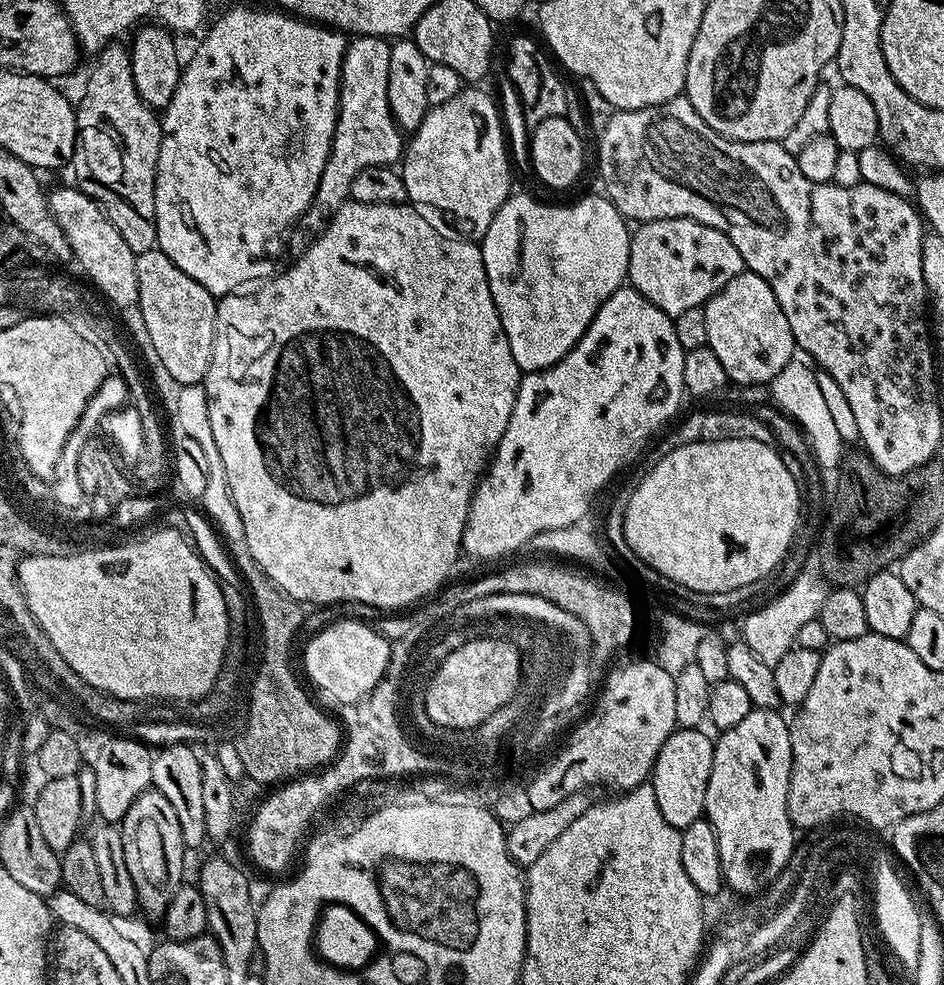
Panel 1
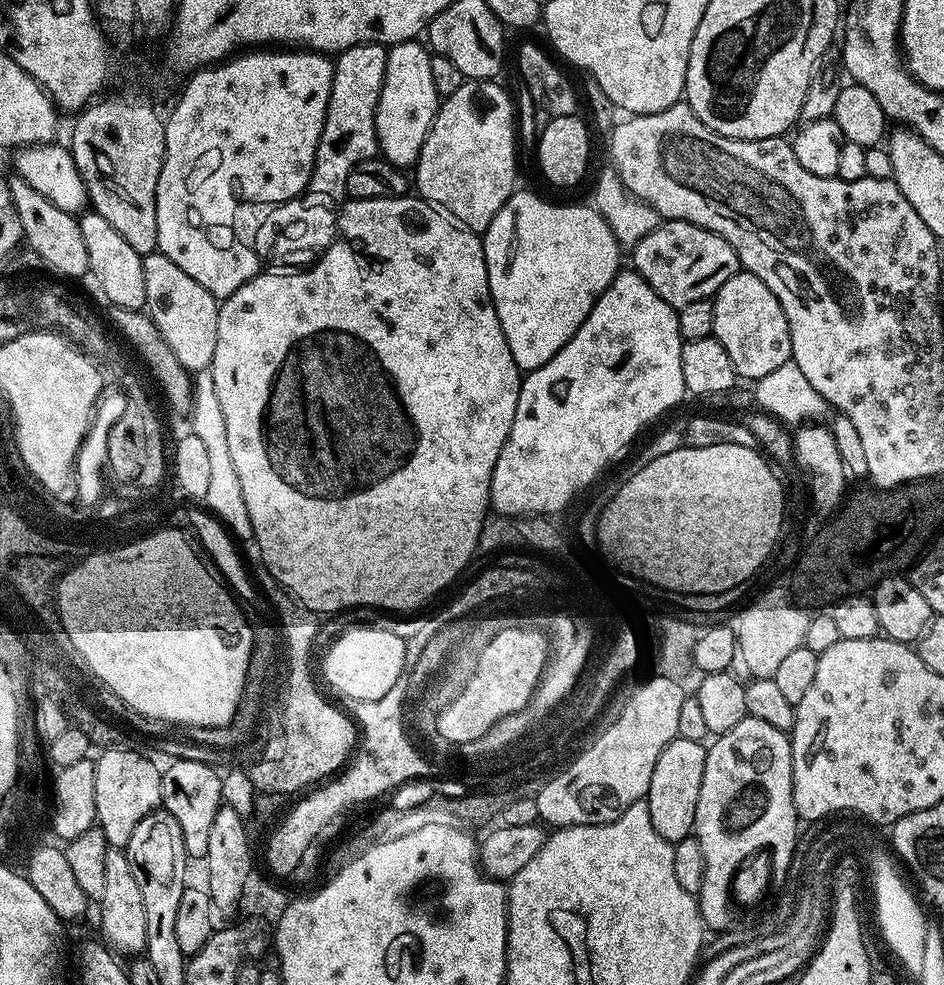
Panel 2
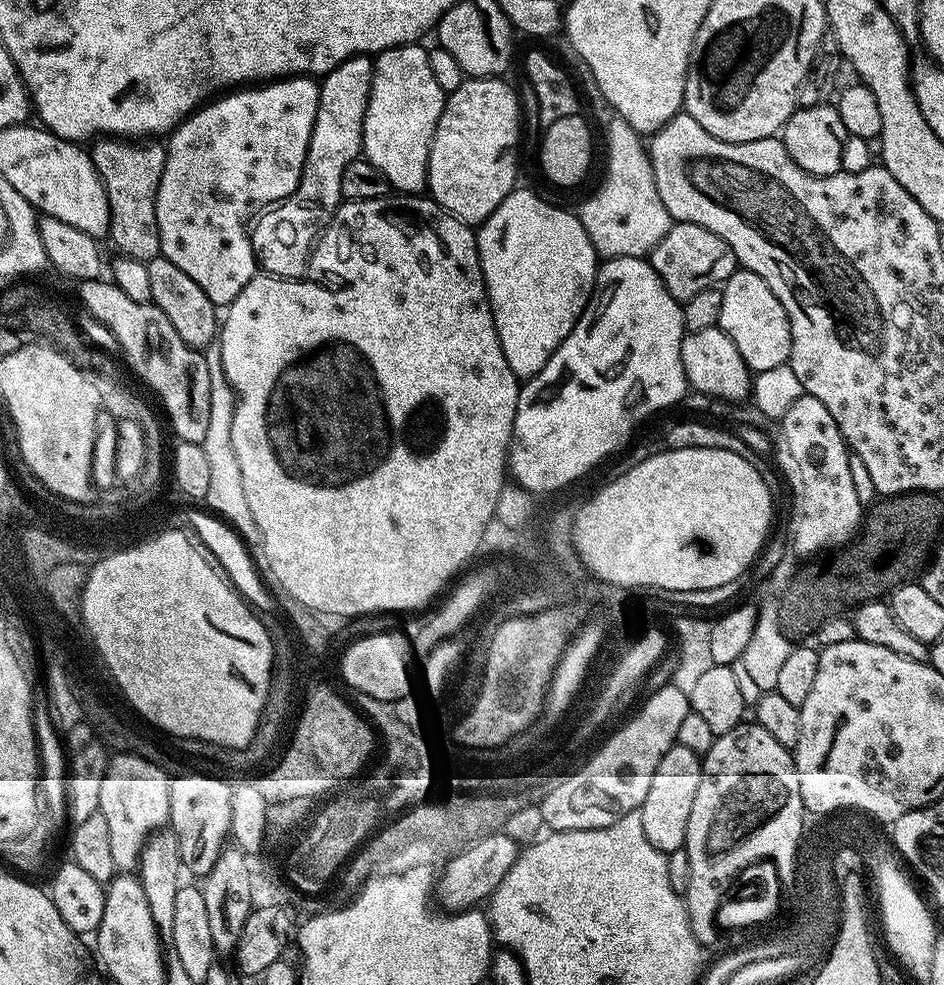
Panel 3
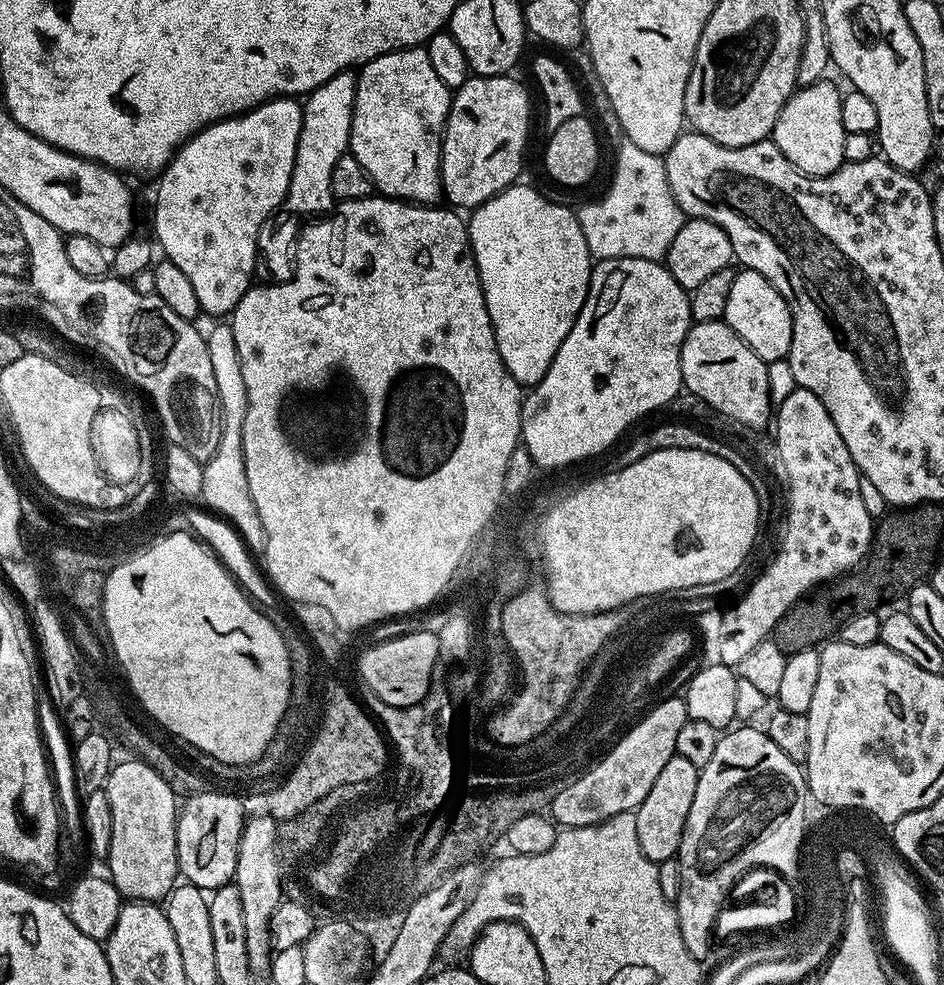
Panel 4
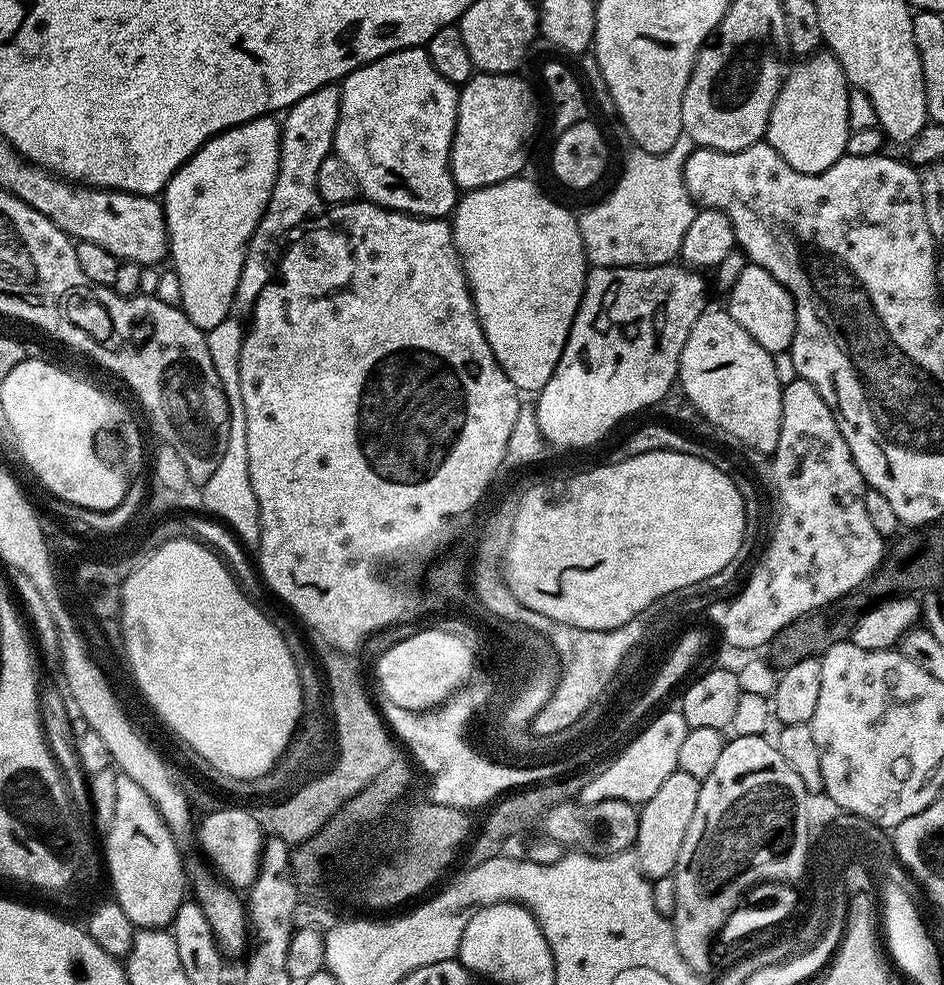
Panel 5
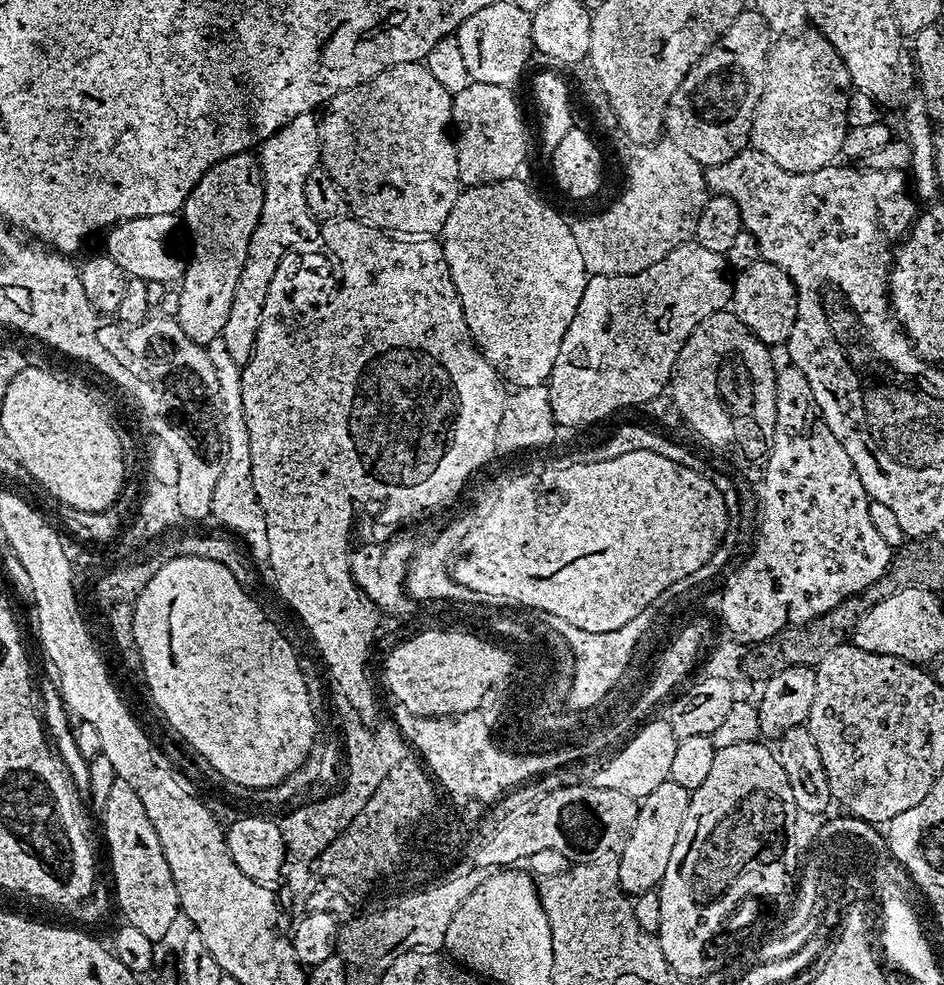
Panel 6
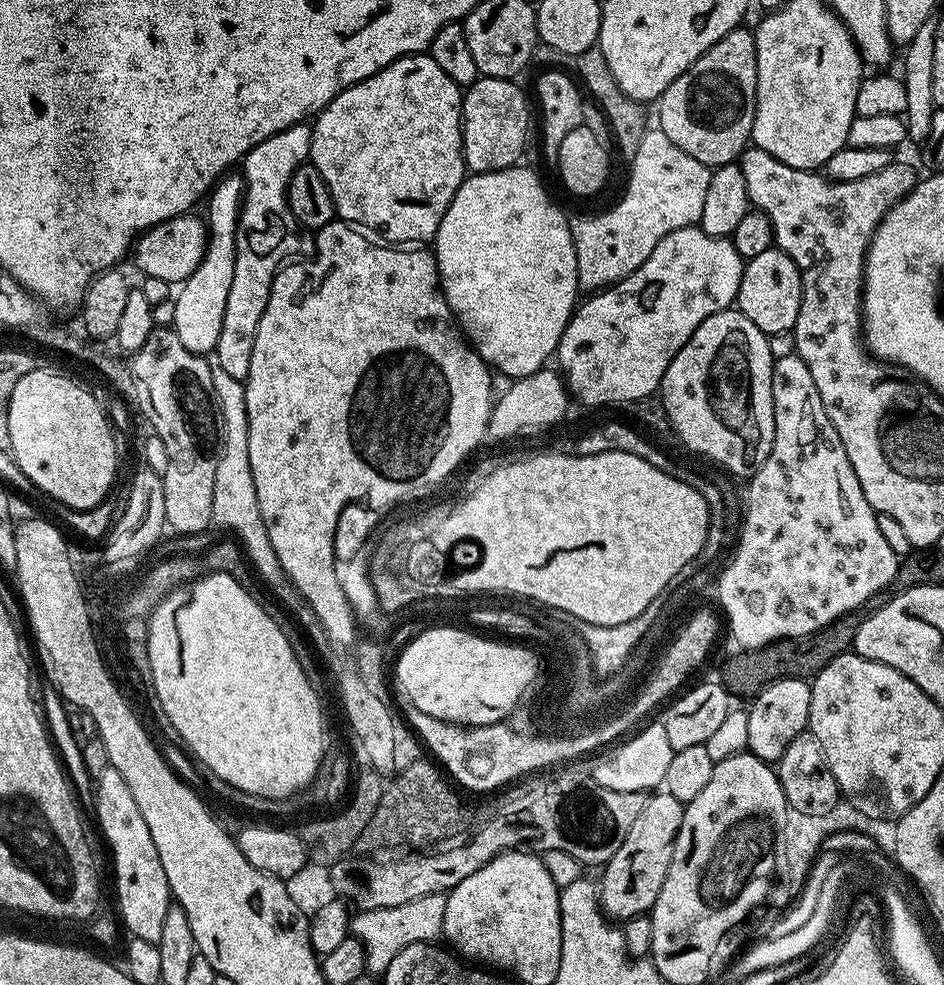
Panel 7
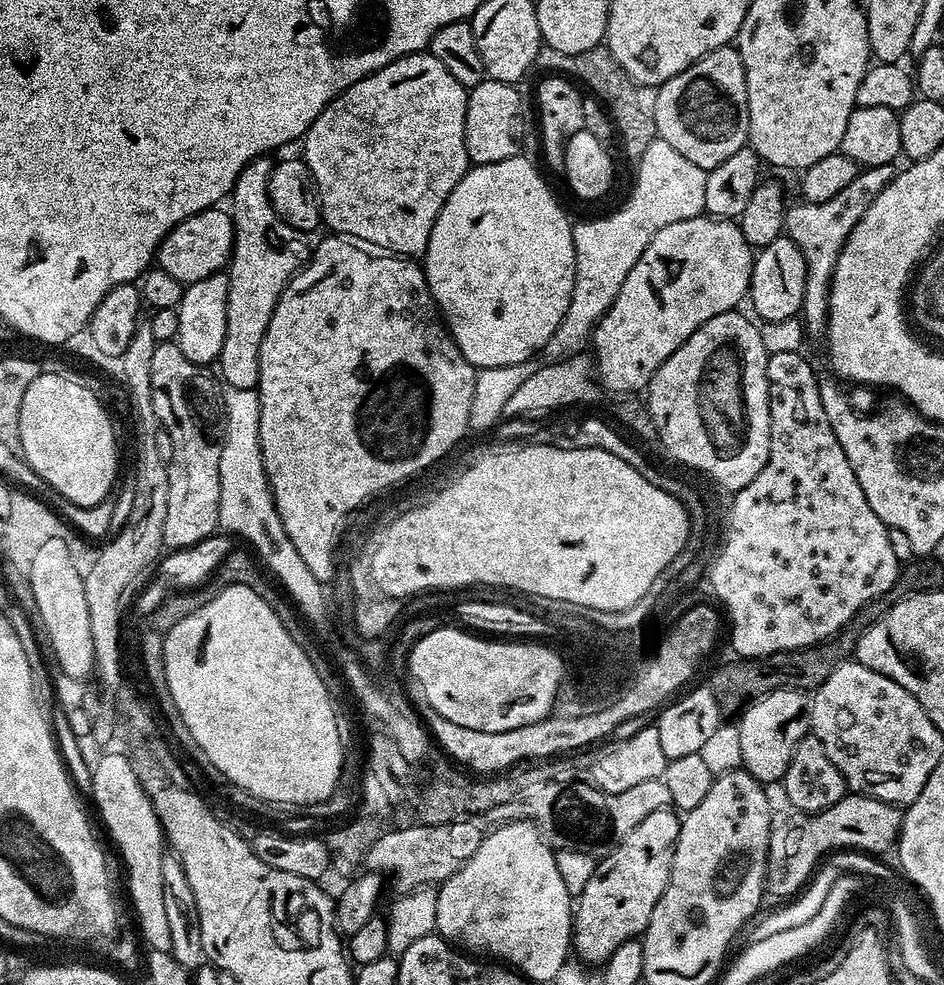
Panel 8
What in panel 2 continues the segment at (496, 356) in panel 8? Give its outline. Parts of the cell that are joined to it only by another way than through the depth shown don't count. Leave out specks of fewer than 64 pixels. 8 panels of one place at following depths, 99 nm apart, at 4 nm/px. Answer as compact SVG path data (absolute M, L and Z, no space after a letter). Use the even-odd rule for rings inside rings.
M513 191L512 197L505 202L502 210L498 210L498 214L494 214L490 226L482 234L482 239L490 294L496 307L498 322L502 326L502 334L506 334L506 346L510 346L510 354L514 354L514 362L519 366L521 373L527 374L533 372L535 368L542 367L546 362L550 362L550 358L554 358L554 354L558 354L558 350L562 350L562 346L566 346L566 342L570 342L570 338L574 338L574 334L580 329L582 322L586 322L590 310L596 305L598 298L606 290L606 286L610 286L616 273L621 271L620 252L622 252L622 246L614 238L610 226L601 218L595 207L588 205L587 208L584 204L551 204L550 201L543 200L542 197L535 196L532 192L520 191Z

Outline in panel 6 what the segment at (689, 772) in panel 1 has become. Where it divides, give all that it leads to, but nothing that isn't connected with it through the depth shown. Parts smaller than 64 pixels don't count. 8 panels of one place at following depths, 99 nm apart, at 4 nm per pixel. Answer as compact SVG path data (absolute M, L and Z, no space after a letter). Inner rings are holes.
M669 778L663 780L654 790L650 790L648 796L639 801L636 821L628 834L627 842L624 843L624 849L618 854L620 886L625 893L651 892L659 885L666 874L666 864L670 862L674 842L678 842L689 799L689 789L678 786Z

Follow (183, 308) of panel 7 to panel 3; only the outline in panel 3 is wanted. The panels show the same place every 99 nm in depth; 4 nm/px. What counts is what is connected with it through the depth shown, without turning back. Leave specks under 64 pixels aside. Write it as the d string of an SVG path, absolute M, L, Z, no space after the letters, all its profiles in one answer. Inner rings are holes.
M309 75L289 76L259 86L240 86L209 99L167 137L168 157L156 199L162 238L160 251L178 270L186 270L186 274L206 290L206 298L210 298L212 304L232 304L246 282L257 275L256 256L246 228L244 232L244 223L279 205L299 186L319 101L319 83Z

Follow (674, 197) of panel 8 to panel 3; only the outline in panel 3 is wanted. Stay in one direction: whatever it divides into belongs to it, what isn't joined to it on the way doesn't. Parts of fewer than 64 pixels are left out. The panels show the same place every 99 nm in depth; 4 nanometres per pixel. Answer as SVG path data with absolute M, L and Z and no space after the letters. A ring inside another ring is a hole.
M615 118L606 128L608 134L608 173L604 176L604 185L589 200L584 200L578 207L578 215L586 234L590 234L592 245L596 247L597 257L613 256L647 257L666 238L674 223L672 215L662 206L662 198L658 194L658 186L654 182L652 160L646 151L645 141L641 133L635 132L626 121Z

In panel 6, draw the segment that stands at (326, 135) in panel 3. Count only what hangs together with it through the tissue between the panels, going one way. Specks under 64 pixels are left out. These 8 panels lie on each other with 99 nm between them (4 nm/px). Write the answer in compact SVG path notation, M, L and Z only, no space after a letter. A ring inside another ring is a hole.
M316 112L298 114L298 118L286 122L286 126L266 138L258 148L258 159L263 170L262 214L259 215L258 226L250 234L229 317L221 336L230 358L241 366L252 357L266 293L278 262L285 253L299 247L298 244L307 235L312 240L318 236L319 225L306 206L305 184L307 175L320 164L320 122L321 117Z

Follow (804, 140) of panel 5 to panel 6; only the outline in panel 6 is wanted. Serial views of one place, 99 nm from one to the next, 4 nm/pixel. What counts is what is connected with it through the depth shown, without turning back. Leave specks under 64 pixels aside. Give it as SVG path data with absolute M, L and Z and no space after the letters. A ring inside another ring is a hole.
M801 30L777 39L768 55L766 86L762 90L756 118L752 123L751 147L766 154L766 158L782 166L782 170L813 172L828 167L842 153L842 142L849 129L848 101L852 87L852 79L838 50L821 32Z

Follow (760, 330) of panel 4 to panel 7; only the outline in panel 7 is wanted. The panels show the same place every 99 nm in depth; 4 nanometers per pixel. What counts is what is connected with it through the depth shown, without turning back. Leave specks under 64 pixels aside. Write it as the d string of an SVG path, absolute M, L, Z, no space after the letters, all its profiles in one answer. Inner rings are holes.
M774 246L770 250L764 251L763 254L758 254L758 258L745 263L742 282L738 286L735 307L742 314L746 314L746 318L750 318L750 322L754 322L754 326L758 326L758 330L762 330L765 336L770 337L774 334L792 332L798 322L798 310L801 306L802 278L794 258L790 258L790 254L786 254L781 248Z

